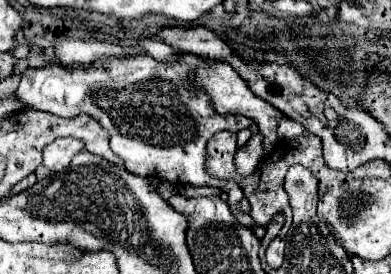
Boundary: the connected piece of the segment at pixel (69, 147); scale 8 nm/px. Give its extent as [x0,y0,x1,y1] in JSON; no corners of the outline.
[43,138,85,172]

